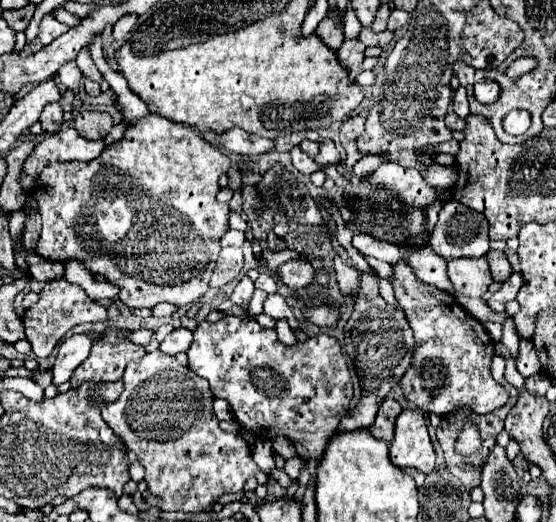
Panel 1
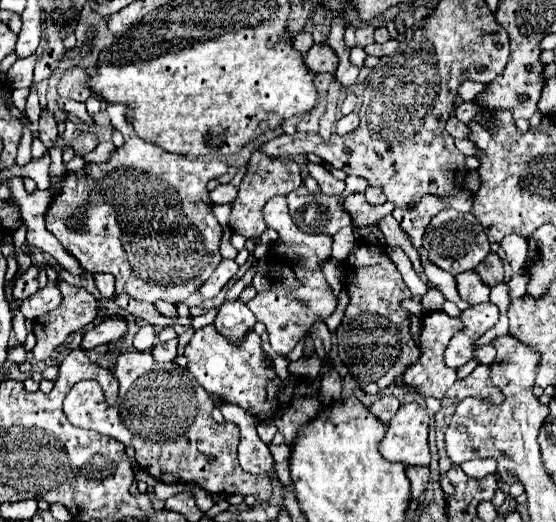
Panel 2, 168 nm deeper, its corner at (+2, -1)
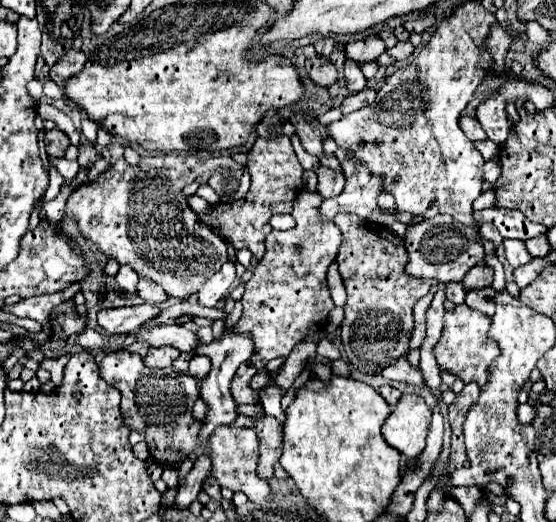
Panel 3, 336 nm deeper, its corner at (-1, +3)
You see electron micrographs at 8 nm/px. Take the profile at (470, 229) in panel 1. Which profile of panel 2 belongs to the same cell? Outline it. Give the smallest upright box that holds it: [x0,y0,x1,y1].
[423,208,489,276]

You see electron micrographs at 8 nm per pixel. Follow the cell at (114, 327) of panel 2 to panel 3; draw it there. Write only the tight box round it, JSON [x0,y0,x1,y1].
[98,304,160,334]

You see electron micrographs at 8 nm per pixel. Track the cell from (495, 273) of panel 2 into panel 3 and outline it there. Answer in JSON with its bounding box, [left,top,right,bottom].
[462,260,494,292]

